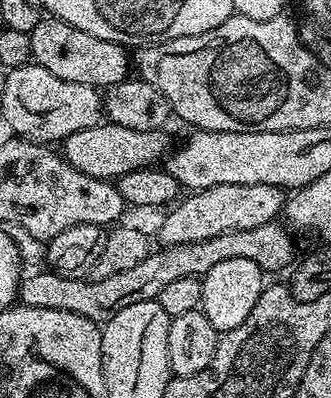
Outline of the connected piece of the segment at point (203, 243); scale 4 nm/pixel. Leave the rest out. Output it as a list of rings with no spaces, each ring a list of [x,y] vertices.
[[[279,221],[267,222],[258,224],[258,228],[222,232],[222,236],[210,236],[210,240],[198,240],[198,244],[178,244],[164,246],[160,250],[153,249],[146,260],[138,260],[138,264],[125,270],[105,273],[105,278],[67,278],[51,272],[32,274],[29,278],[27,275],[20,279],[18,302],[19,305],[30,308],[58,308],[62,312],[70,312],[76,318],[88,318],[93,324],[103,324],[122,312],[122,308],[130,308],[130,304],[154,302],[162,288],[169,286],[173,280],[182,280],[182,276],[200,278],[222,260],[254,260],[254,264],[258,264],[258,268],[265,272],[284,270],[288,265],[291,267],[297,257],[291,236],[293,237]]]

